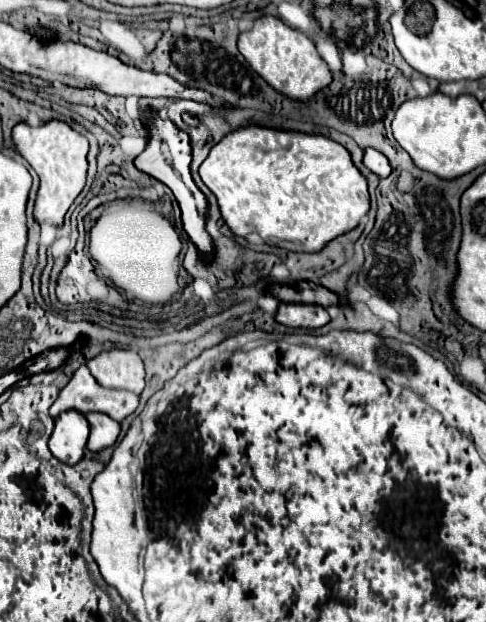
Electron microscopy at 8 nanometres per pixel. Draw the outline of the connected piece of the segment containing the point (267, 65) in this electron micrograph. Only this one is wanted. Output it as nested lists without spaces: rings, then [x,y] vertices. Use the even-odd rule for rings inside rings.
[[[268,16],[256,20],[252,30],[238,36],[238,50],[256,74],[260,74],[276,92],[290,100],[310,102],[322,88],[332,84],[328,64],[320,58],[314,42],[278,18]]]

